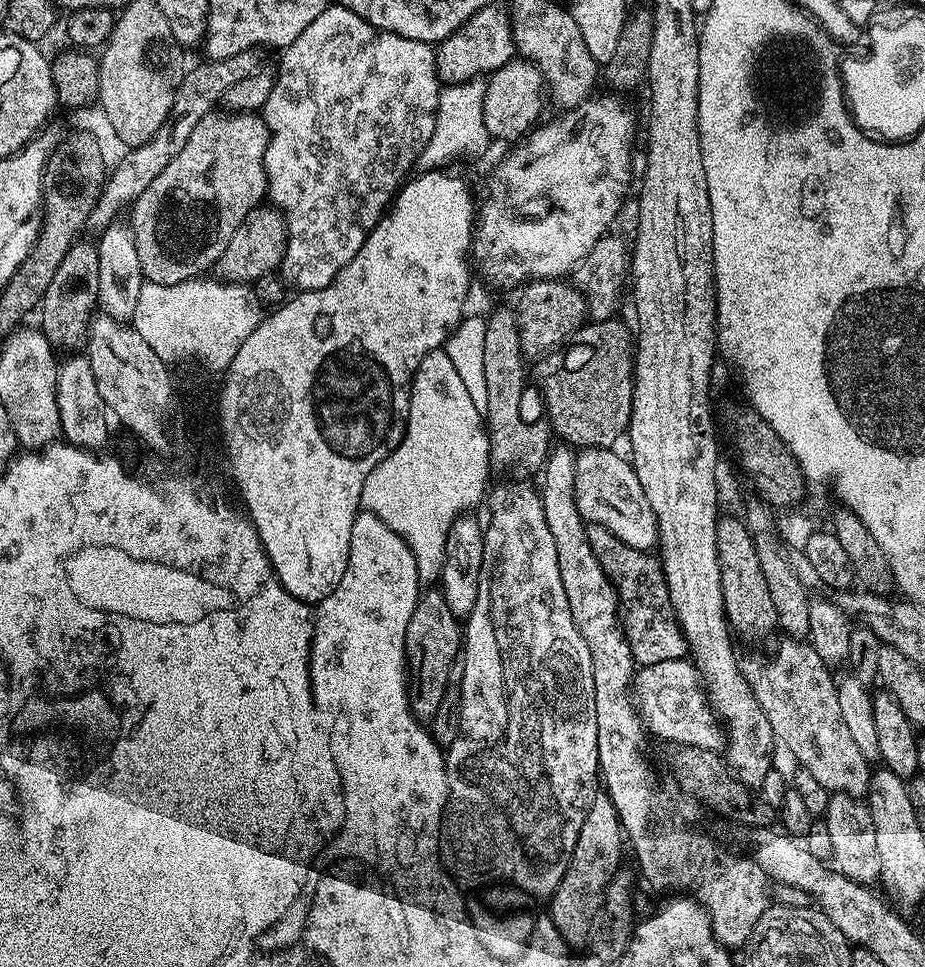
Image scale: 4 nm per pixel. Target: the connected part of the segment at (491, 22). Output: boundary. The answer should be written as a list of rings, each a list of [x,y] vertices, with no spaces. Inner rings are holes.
[[[490,2],[482,6],[482,10],[475,12],[457,32],[435,45],[434,51],[436,76],[441,85],[461,84],[464,80],[474,80],[497,72],[517,55],[516,43],[512,37],[512,21],[505,5],[503,8],[496,2]]]

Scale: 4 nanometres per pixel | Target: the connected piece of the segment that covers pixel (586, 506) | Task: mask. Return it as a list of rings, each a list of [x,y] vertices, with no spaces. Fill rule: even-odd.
[[[586,448],[576,457],[575,504],[585,523],[605,525],[622,542],[651,551],[659,541],[657,516],[631,463],[612,448]]]

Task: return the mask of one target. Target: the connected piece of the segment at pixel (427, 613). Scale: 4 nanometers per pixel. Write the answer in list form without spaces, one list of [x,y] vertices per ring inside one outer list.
[[[421,591],[420,601],[414,606],[414,614],[410,614],[410,626],[406,626],[406,646],[404,647],[404,663],[408,670],[408,701],[412,712],[421,722],[431,721],[442,702],[442,694],[446,694],[446,686],[450,678],[450,666],[462,652],[462,624],[446,606],[443,591]]]

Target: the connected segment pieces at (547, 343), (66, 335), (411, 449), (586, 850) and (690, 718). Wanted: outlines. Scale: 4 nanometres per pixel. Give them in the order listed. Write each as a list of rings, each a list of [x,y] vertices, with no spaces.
[[[553,278],[534,280],[523,285],[519,293],[520,305],[515,305],[514,311],[520,327],[520,345],[525,357],[543,358],[549,352],[557,351],[565,341],[575,337],[584,327],[588,316],[588,303],[575,283],[568,281],[567,284],[566,281],[564,278]]]
[[[77,239],[66,252],[66,257],[62,258],[62,263],[55,271],[54,279],[40,303],[41,332],[56,348],[72,348],[78,345],[81,347],[87,339],[88,326],[97,307],[99,252],[93,241],[88,242],[84,239]]]
[[[444,350],[428,352],[418,366],[412,380],[412,393],[408,403],[408,425],[404,427],[404,437],[396,448],[374,470],[370,470],[368,481],[362,486],[360,502],[363,511],[372,512],[394,534],[406,541],[416,559],[421,581],[435,581],[444,565],[446,538],[450,526],[457,516],[465,515],[476,503],[481,503],[480,472],[490,468],[488,455],[488,430],[485,417],[480,416],[473,399],[464,392],[460,378],[455,374],[454,365]]]
[[[598,794],[586,814],[586,822],[582,822],[582,830],[578,830],[578,842],[574,842],[574,854],[570,854],[566,874],[562,874],[562,882],[558,882],[550,898],[552,921],[569,949],[583,949],[587,945],[588,935],[592,933],[592,919],[604,900],[610,878],[621,867],[620,847],[625,844],[626,836],[614,802],[607,794]]]
[[[691,659],[671,660],[645,664],[635,673],[630,689],[636,711],[645,729],[669,745],[685,744],[702,750],[720,752],[726,744],[726,733],[721,721],[712,710],[704,681]]]

